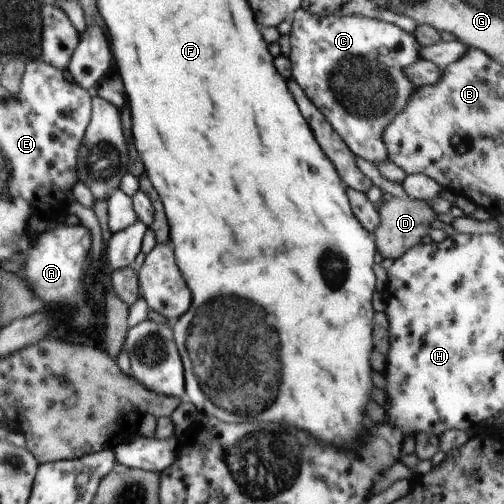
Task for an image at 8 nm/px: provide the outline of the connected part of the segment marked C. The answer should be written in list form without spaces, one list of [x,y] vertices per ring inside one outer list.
[[[302,8],[293,12],[290,16],[291,26],[288,32],[290,42],[290,52],[288,59],[291,65],[291,74],[293,80],[298,82],[298,85],[304,90],[305,96],[324,114],[324,117],[330,122],[334,131],[345,141],[348,148],[356,157],[362,158],[371,164],[378,165],[385,163],[387,158],[387,148],[383,142],[384,129],[392,122],[394,116],[399,115],[406,108],[408,100],[411,98],[412,92],[415,90],[415,84],[404,73],[404,69],[415,63],[419,58],[419,42],[412,33],[405,32],[397,25],[372,19],[371,17],[364,17],[363,15],[325,15],[320,17],[312,15]]]

